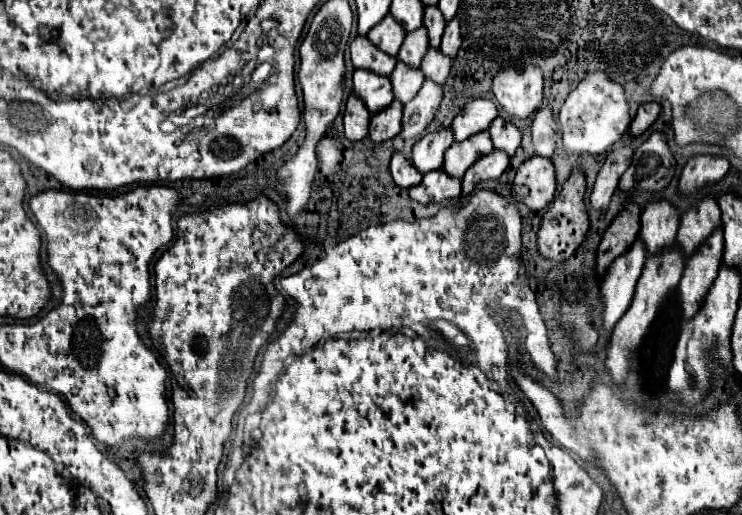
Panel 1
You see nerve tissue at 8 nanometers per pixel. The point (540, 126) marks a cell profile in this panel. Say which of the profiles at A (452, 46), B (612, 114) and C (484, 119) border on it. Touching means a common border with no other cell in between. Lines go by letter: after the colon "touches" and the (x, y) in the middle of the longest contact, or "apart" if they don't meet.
A: apart
B: touches (558, 131)
C: apart

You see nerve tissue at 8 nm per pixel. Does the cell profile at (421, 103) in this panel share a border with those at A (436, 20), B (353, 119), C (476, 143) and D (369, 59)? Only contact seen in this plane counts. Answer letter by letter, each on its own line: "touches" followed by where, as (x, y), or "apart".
A: apart
B: apart
C: apart
D: apart

